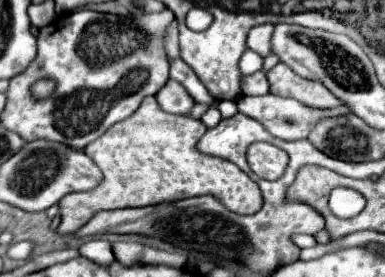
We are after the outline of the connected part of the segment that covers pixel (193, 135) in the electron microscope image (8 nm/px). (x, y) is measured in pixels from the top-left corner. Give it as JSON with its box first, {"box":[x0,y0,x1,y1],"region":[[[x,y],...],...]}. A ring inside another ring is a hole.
{"box":[58,96,262,234],"region":[[[154,96],[142,100],[140,108],[130,118],[114,124],[84,148],[102,170],[104,180],[90,192],[72,192],[58,202],[62,218],[58,234],[72,234],[98,210],[150,206],[188,196],[210,194],[236,214],[258,212],[262,206],[262,194],[256,182],[234,163],[198,152],[198,140],[206,130],[201,120],[188,115],[166,114],[158,108]],[[222,172],[228,172],[228,176],[222,176]]]}

